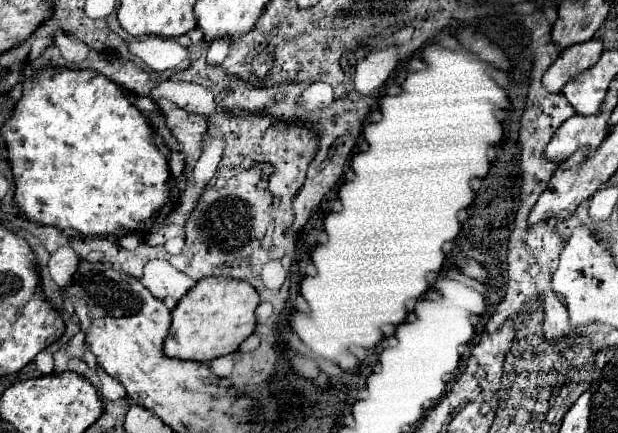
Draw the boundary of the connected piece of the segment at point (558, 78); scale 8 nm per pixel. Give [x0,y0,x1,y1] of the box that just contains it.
[542,39,602,93]

